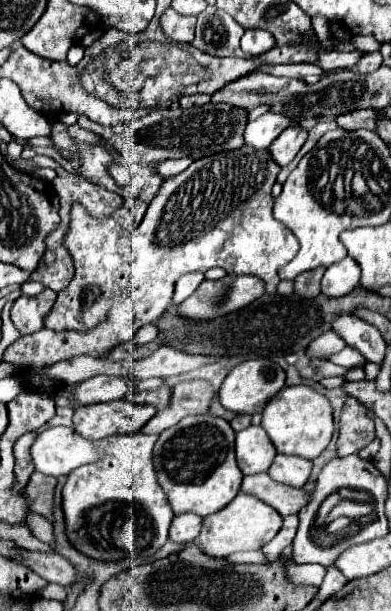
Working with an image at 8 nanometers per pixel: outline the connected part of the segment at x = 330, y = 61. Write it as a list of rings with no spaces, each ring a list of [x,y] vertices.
[[[324,52],[320,54],[320,64],[324,70],[336,70],[336,68],[350,68],[360,60],[362,52]]]

